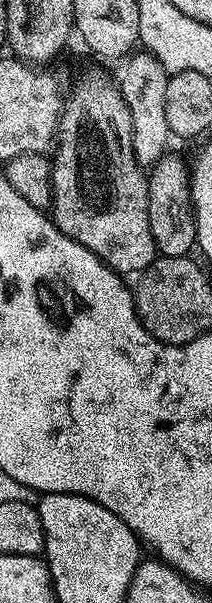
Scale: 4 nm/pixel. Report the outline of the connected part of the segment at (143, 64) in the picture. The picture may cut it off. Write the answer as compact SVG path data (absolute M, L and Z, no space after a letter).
M146 49L136 50L122 67L123 80L118 80L117 86L122 91L123 100L129 109L133 129L133 153L138 163L150 165L165 153L168 148L167 139L172 138L169 125L165 121L165 85L169 72L163 68L161 61Z

